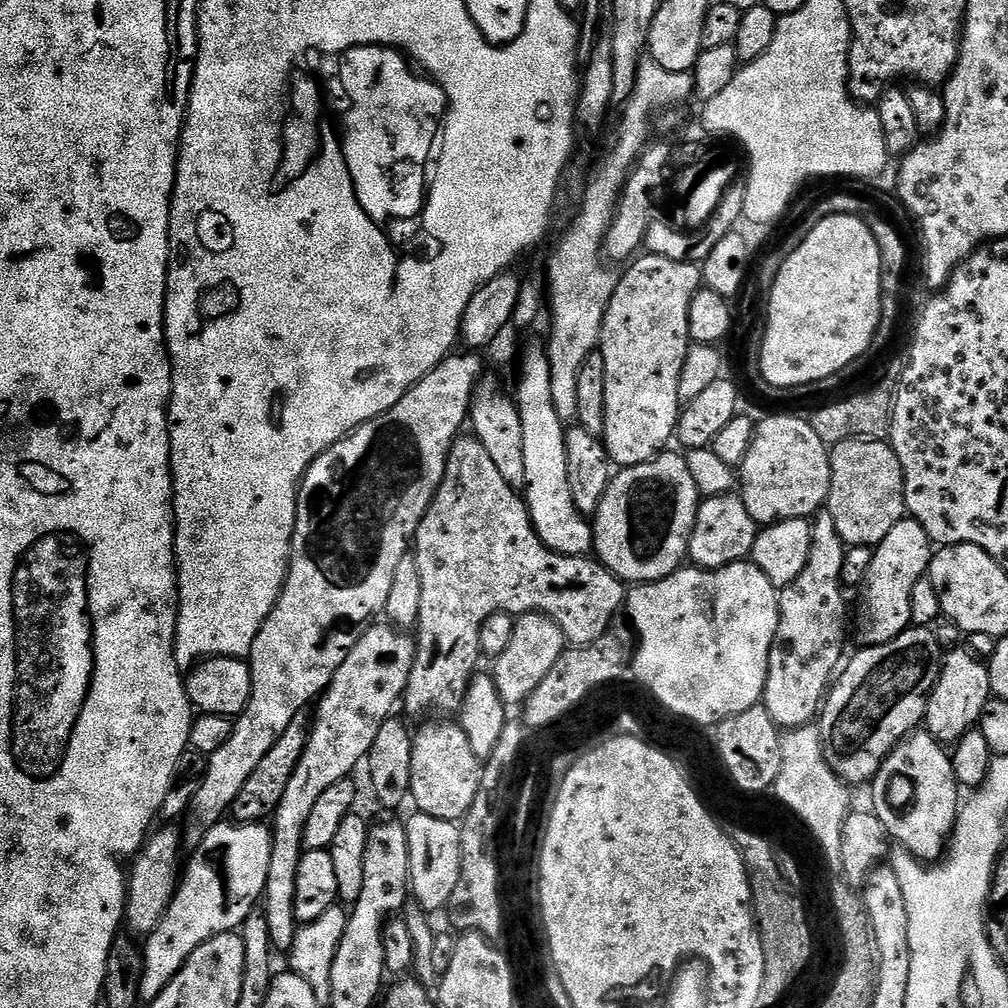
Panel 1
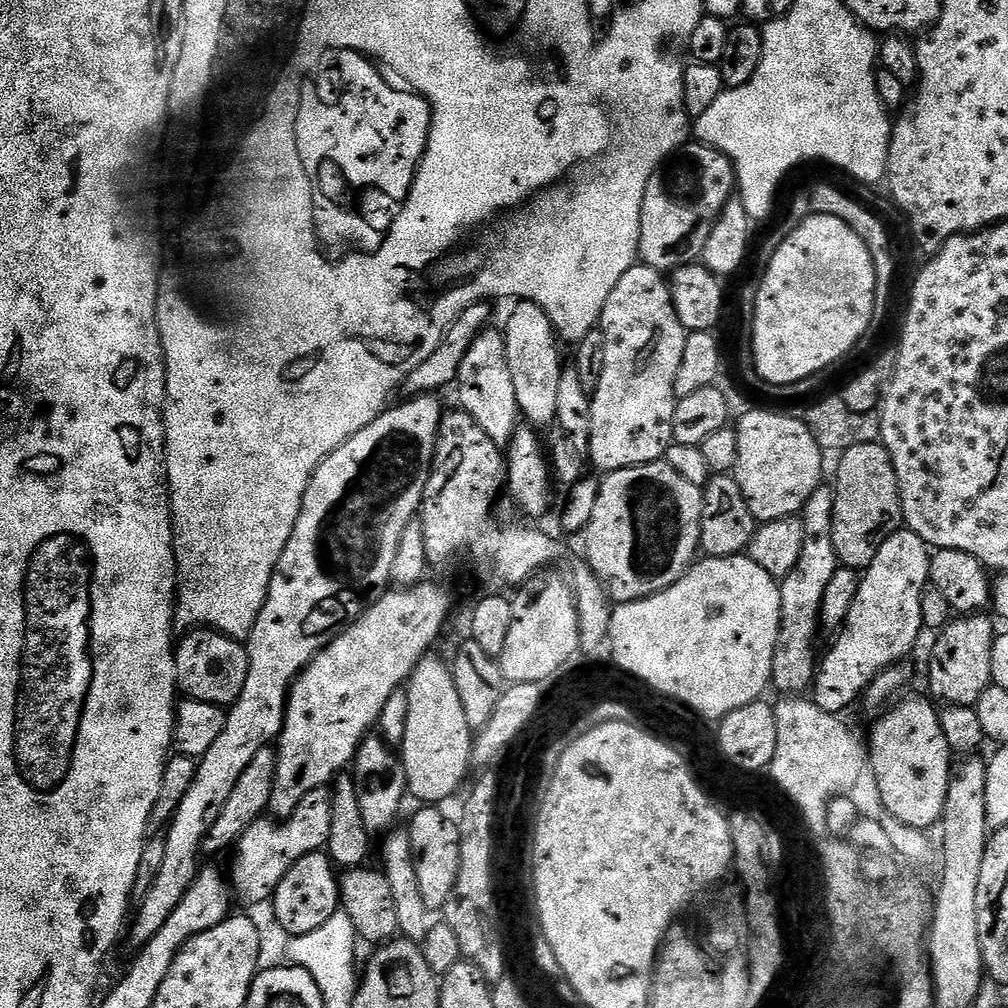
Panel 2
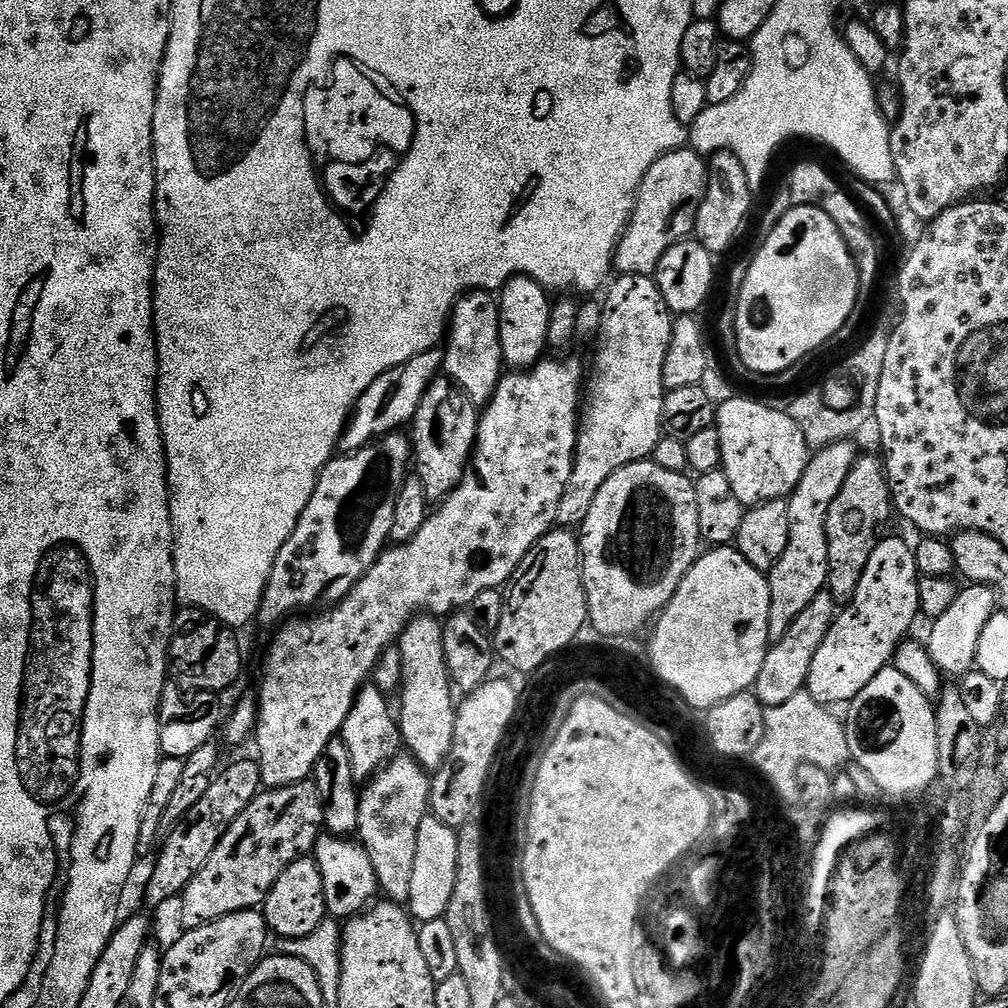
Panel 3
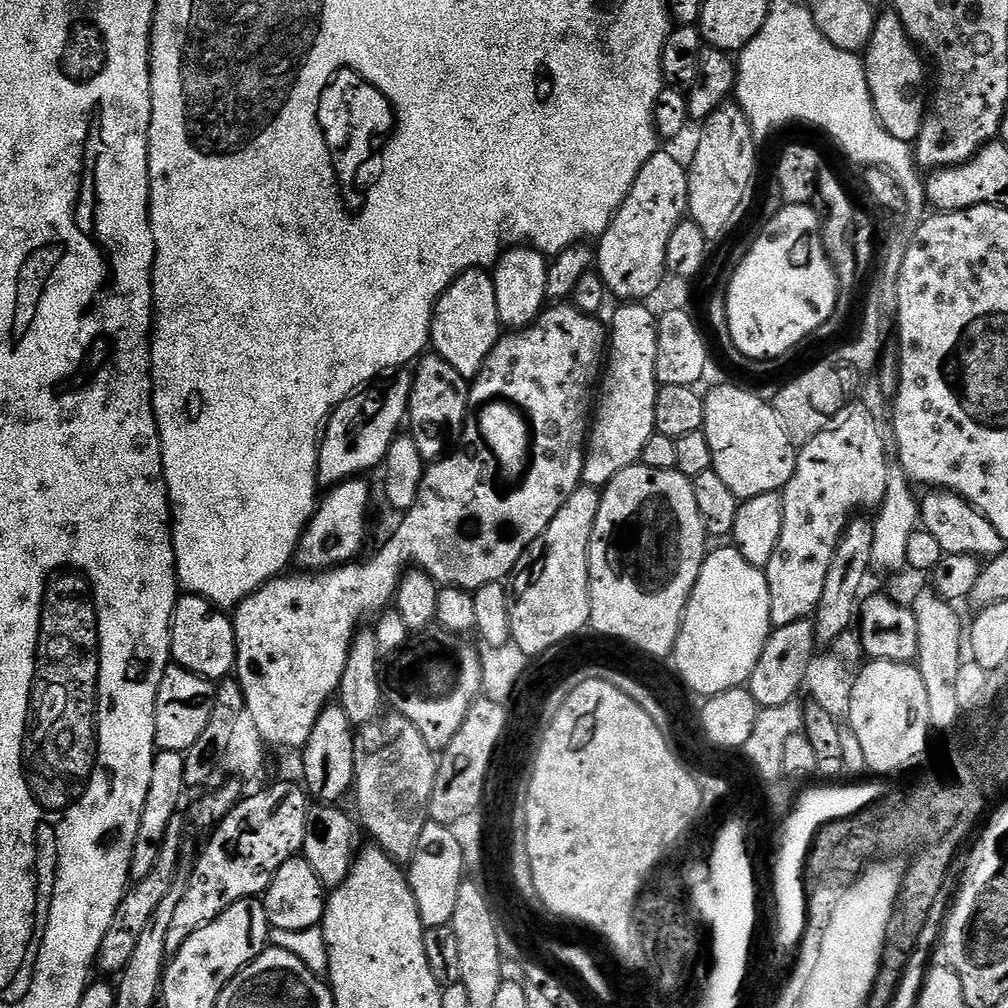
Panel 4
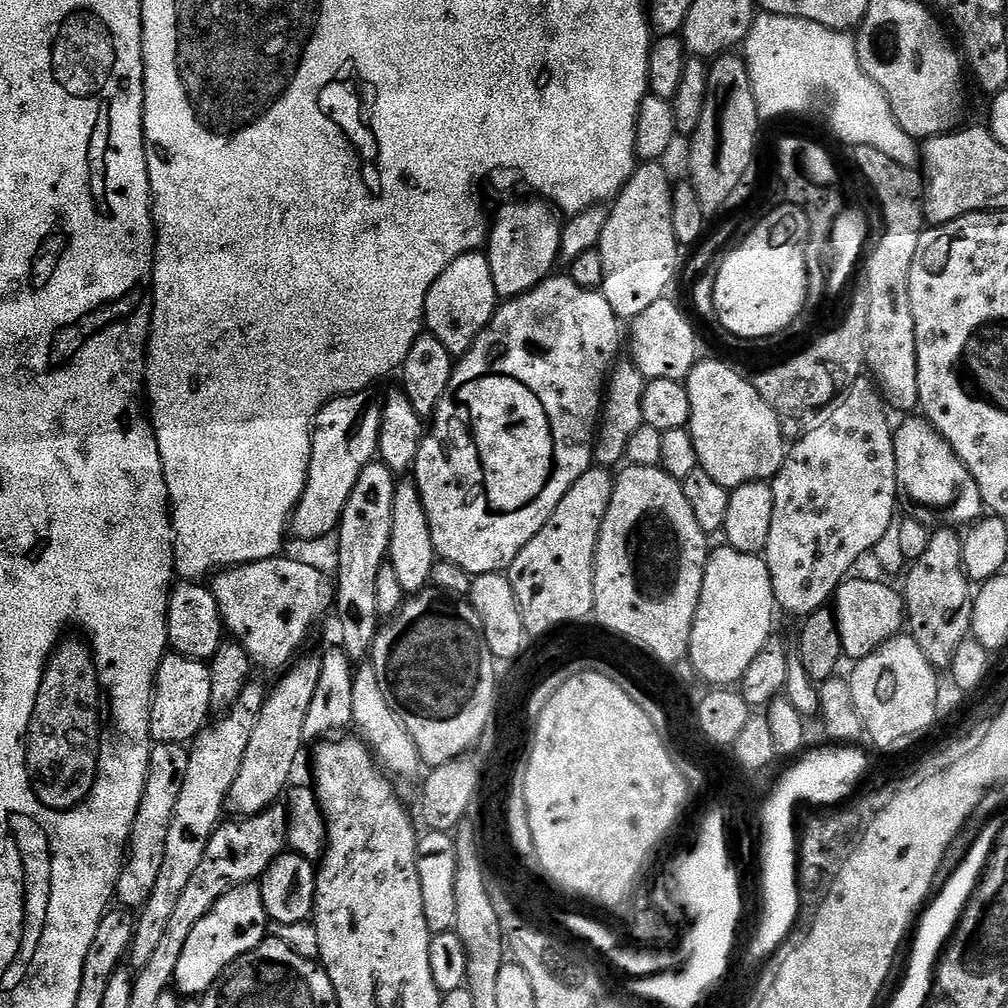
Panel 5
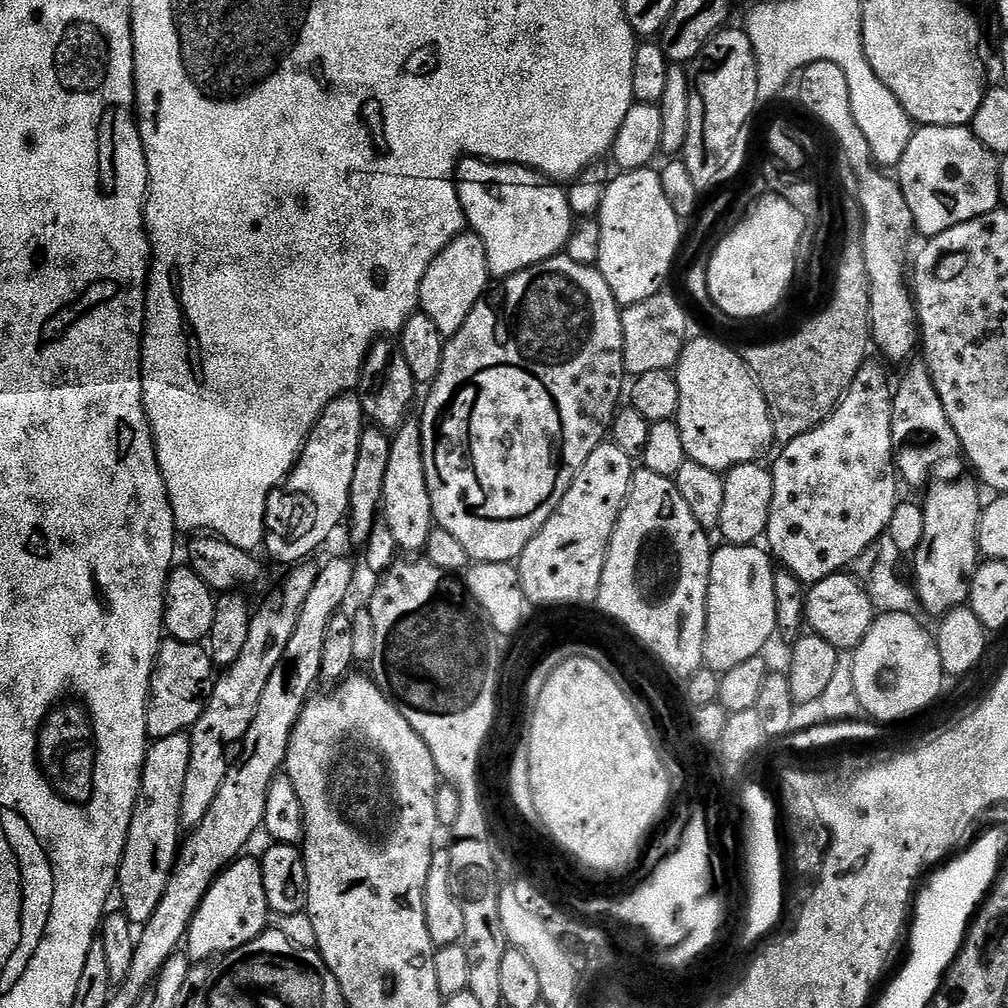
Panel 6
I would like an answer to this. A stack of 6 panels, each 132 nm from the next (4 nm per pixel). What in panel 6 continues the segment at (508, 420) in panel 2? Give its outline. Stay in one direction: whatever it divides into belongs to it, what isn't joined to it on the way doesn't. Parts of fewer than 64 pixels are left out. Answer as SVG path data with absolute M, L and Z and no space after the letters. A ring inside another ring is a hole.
M461 234L436 255L430 270L426 270L426 278L422 278L420 287L418 308L432 319L434 326L438 326L438 334L451 338L458 334L458 330L462 330L466 318L470 318L470 310L474 310L489 288L490 275L482 242L476 235Z

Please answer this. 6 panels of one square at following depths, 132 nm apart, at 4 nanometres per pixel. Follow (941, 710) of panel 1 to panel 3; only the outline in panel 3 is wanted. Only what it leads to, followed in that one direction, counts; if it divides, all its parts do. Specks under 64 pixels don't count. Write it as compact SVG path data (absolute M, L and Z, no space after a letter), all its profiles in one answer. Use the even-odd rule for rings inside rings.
M968 584L956 593L954 603L942 618L931 621L932 633L926 639L926 647L936 669L945 677L963 678L965 674L976 667L978 654L978 638L982 634L986 622L998 610L996 592L985 584Z

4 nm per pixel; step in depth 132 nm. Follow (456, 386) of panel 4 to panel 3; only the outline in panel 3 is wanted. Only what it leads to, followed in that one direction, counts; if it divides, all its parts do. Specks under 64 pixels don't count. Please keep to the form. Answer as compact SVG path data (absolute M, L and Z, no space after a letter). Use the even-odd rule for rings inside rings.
M438 378L428 387L422 402L418 406L416 416L410 425L410 439L414 457L414 472L419 476L422 486L426 486L429 501L444 500L453 490L464 481L470 471L476 451L476 432L480 429L480 416L477 405L464 391L456 387L447 378Z

